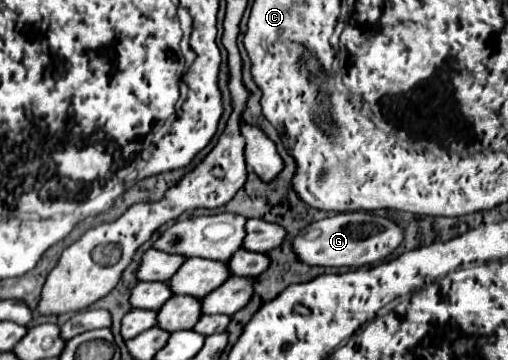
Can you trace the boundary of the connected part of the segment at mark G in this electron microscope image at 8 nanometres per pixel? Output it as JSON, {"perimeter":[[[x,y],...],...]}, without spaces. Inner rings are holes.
{"perimeter":[[[339,212],[319,222],[307,224],[301,234],[291,242],[291,250],[299,262],[309,266],[349,266],[359,268],[365,264],[387,258],[403,240],[403,230],[389,218],[373,216],[371,212]]]}

